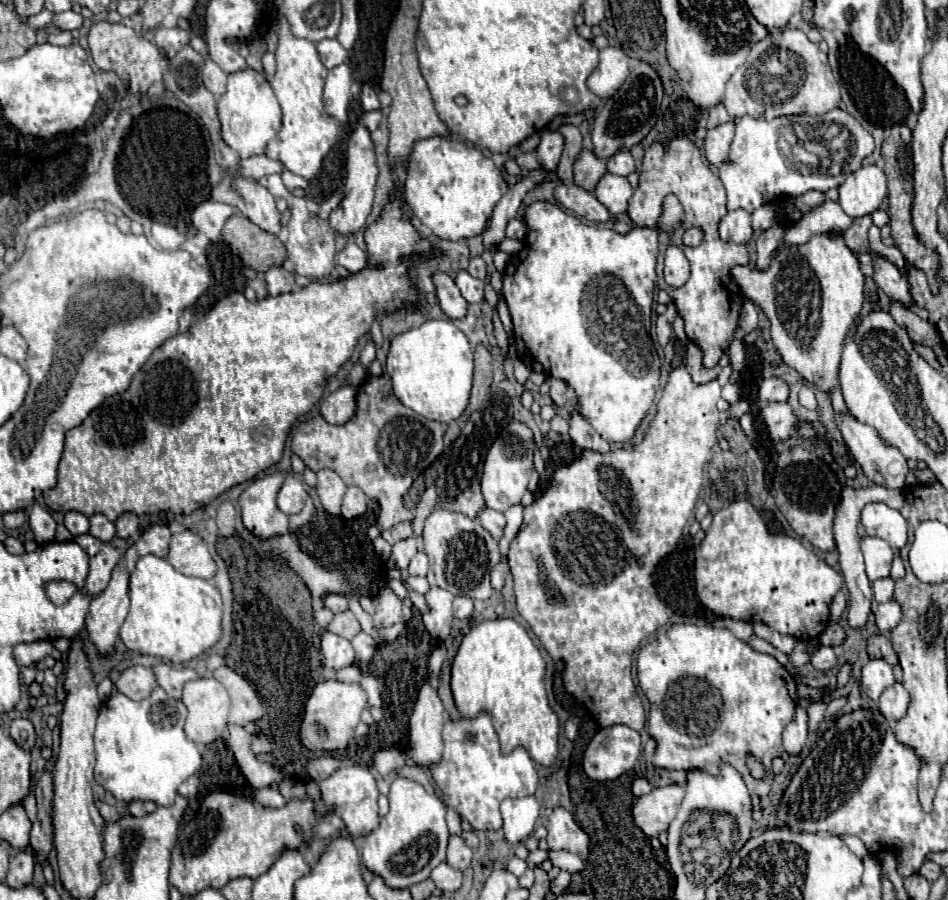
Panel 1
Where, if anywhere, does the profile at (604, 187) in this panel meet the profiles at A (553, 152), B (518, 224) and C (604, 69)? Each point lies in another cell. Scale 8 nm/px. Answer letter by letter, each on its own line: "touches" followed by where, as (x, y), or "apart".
A: apart
B: apart
C: apart

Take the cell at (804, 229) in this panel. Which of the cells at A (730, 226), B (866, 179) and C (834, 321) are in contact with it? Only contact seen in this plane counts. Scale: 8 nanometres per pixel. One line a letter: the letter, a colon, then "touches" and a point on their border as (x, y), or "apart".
A: apart
B: touches (845, 211)
C: touches (798, 245)

